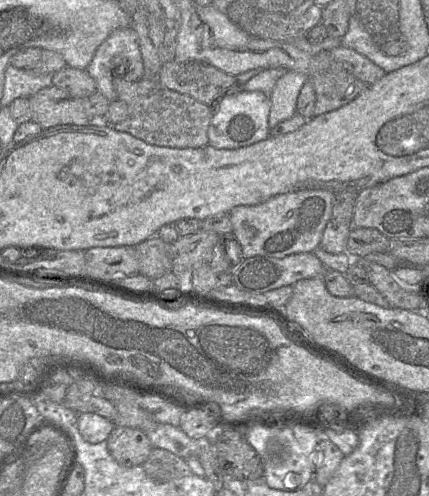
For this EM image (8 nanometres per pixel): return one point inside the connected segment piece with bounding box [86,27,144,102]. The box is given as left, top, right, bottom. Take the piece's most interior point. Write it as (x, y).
(119, 54)

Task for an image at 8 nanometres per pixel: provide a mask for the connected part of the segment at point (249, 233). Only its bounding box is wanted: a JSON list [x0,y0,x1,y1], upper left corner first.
[228,190,335,259]

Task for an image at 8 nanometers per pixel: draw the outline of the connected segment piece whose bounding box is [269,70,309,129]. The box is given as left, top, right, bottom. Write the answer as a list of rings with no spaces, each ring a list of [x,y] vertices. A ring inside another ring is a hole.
[[[295,71],[286,73],[276,82],[270,95],[269,128],[295,115],[300,91],[309,77]]]

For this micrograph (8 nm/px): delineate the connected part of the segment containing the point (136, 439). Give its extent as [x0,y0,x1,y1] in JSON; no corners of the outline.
[106,426,153,467]

